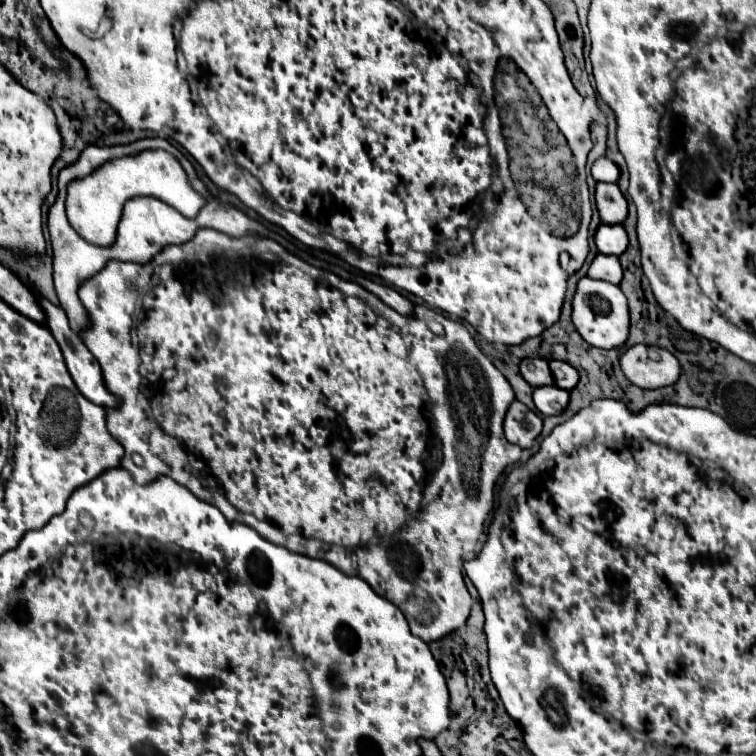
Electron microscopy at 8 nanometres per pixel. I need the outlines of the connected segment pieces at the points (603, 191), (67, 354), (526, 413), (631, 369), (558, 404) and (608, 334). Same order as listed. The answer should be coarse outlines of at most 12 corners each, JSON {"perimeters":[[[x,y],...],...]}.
{"perimeters":[[[596,184],[604,224],[622,224],[628,204],[618,184]],[[36,290],[68,372],[90,402],[116,406],[92,352],[66,312]],[[514,400],[506,412],[508,442],[532,448],[542,418]],[[636,344],[620,356],[640,388],[670,386],[678,360],[664,348]],[[558,386],[534,390],[540,414],[562,414],[568,406],[568,390]],[[580,278],[572,322],[596,348],[628,338],[628,304],[614,284]]]}

